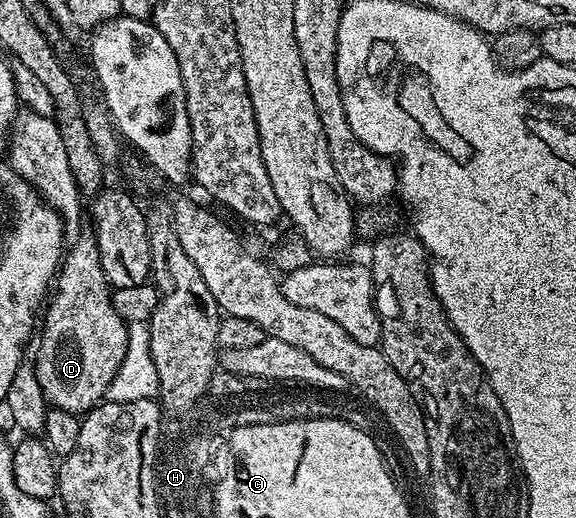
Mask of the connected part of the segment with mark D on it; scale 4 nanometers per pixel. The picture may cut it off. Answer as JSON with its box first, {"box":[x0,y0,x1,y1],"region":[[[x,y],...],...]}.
{"box":[33,236,129,415],"region":[[[94,236],[79,237],[75,246],[66,250],[65,260],[57,274],[57,289],[58,285],[59,291],[56,295],[54,292],[53,298],[46,306],[46,326],[43,329],[43,338],[39,341],[39,354],[33,358],[37,383],[41,383],[41,391],[47,397],[48,406],[55,406],[76,415],[86,415],[106,398],[107,389],[125,359],[129,325],[114,309],[113,289],[101,267],[99,248]]]}

